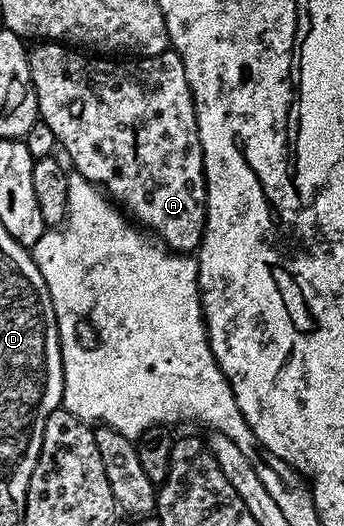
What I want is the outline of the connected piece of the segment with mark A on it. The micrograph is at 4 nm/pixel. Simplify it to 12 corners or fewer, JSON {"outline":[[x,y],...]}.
{"outline":[[173,48],[28,50],[38,117],[143,231],[206,231],[194,97]]}

